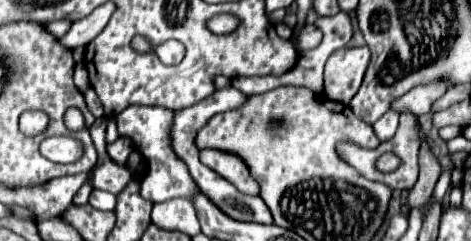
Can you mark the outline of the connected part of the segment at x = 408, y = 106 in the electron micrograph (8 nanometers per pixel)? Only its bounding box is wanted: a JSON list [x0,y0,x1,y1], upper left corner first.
[394,82,448,116]

